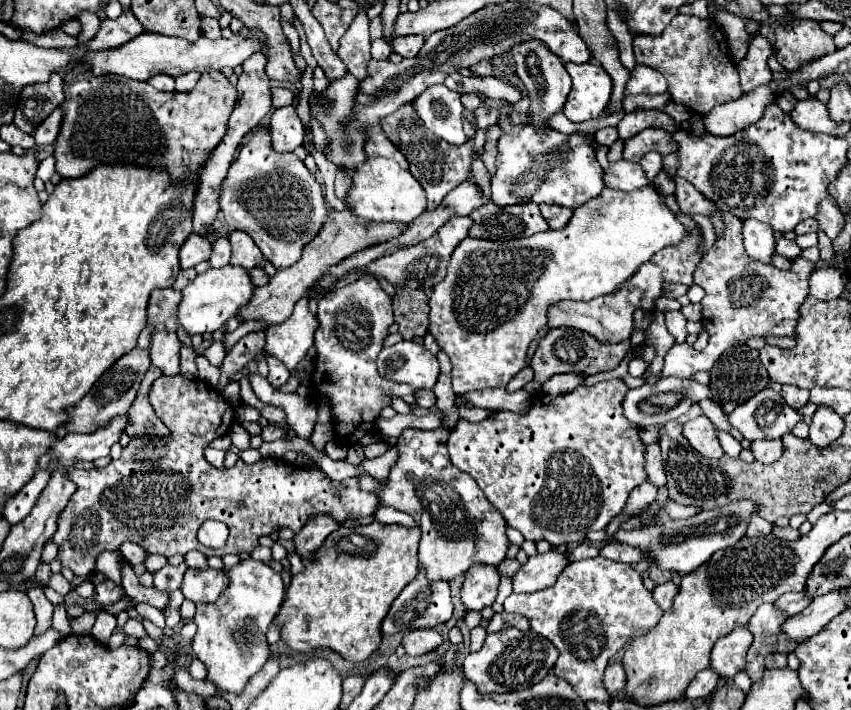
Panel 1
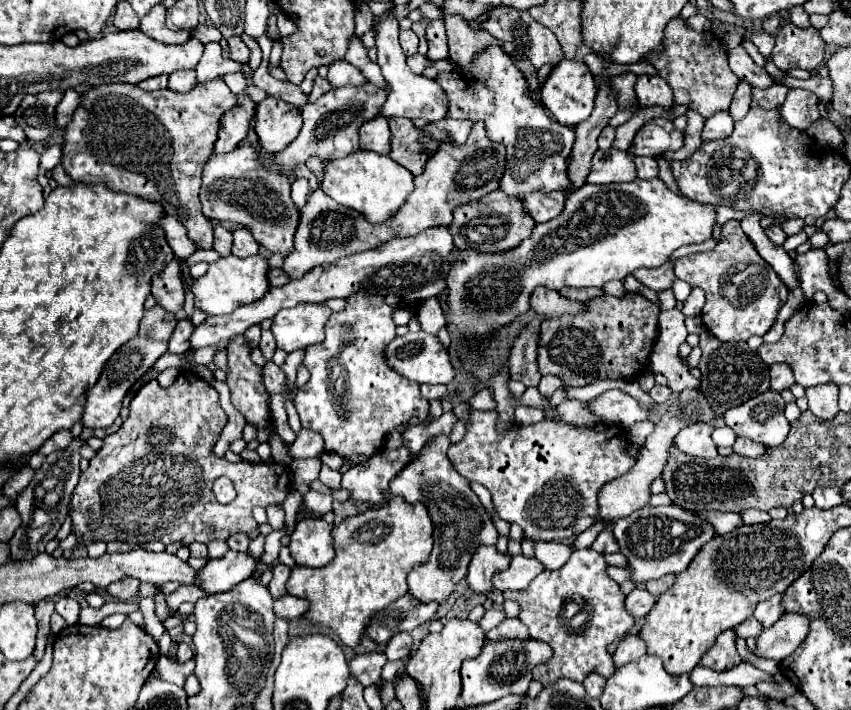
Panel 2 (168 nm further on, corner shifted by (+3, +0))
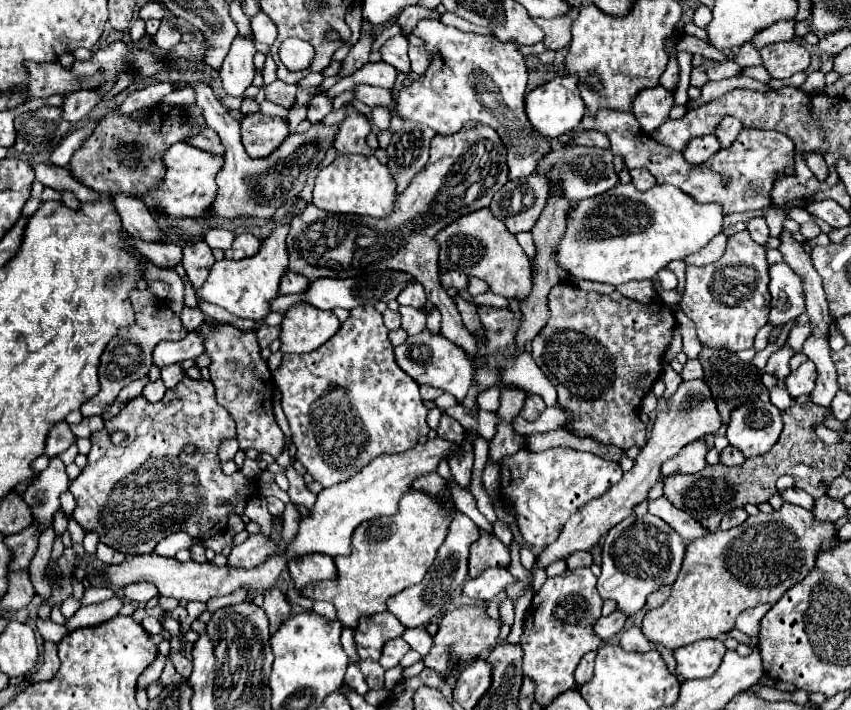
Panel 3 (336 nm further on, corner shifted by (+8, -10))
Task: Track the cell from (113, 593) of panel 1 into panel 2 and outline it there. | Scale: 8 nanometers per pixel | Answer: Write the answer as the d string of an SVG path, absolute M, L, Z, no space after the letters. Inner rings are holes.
M128 576L128 578L124 578L124 580L112 582L112 584L106 588L106 594L112 596L112 598L116 598L116 600L136 600L138 584L140 584L140 580Z

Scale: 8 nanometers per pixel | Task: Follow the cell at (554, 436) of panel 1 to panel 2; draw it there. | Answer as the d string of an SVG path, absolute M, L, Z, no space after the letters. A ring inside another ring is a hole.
M564 400L556 412L560 414L556 420L544 416L536 424L512 424L498 432L500 414L496 410L468 410L466 434L448 450L454 470L466 480L486 486L498 516L518 524L534 542L568 542L590 528L596 522L596 508L600 508L596 502L600 488L636 464L628 456L624 428L596 418L588 402Z

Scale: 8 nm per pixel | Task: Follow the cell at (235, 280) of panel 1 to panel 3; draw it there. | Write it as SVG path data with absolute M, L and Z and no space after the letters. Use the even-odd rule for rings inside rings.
M289 224L277 226L263 242L255 256L241 260L219 260L213 264L205 284L199 288L199 296L211 304L217 304L231 312L233 316L247 318L253 322L261 322L271 312L271 300L279 294L281 276L287 272L287 248L285 236L289 232Z

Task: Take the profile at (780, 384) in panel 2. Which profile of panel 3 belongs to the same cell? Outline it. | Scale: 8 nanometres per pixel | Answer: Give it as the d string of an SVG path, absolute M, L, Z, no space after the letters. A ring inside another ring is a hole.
M783 344L777 352L773 352L771 356L769 356L769 360L767 360L767 366L765 366L765 372L767 374L773 374L773 376L777 376L777 378L785 378L787 376L787 372L791 372L789 370L789 360L795 356L795 352L787 346L787 344Z

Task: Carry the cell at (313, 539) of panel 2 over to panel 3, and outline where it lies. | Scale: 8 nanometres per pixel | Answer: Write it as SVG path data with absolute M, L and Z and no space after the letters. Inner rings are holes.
M307 554L307 556L295 558L293 562L289 562L289 574L295 582L297 592L301 592L303 586L307 584L337 578L335 562L327 554Z

